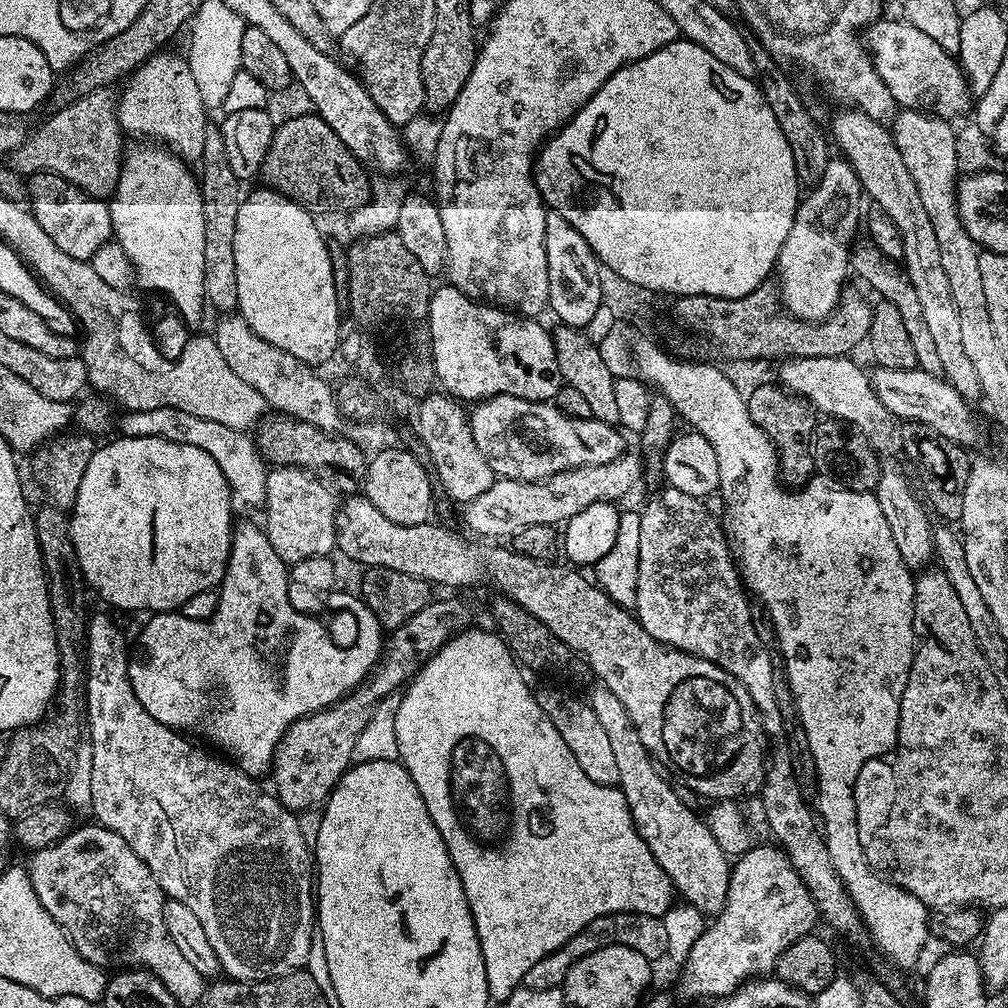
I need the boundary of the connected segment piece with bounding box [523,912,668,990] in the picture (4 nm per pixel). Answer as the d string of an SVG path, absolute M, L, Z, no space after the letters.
M615 912L606 914L602 918L594 918L594 922L590 922L582 930L578 930L578 934L574 934L574 938L570 938L570 942L558 946L558 950L554 950L550 954L546 954L546 958L542 958L542 962L534 962L534 966L530 966L530 970L526 970L523 987L530 990L560 988L566 974L570 974L570 966L574 966L574 962L586 958L586 954L594 954L594 950L602 950L606 946L615 944L630 946L630 950L638 950L638 954L642 954L650 962L657 962L656 960L665 959L668 956L666 926L661 917L639 916L637 912Z

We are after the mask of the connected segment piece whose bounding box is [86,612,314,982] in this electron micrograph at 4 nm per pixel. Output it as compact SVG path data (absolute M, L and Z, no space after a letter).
M104 612L91 613L88 616L86 633L86 732L92 742L94 754L94 770L90 770L90 794L92 795L91 815L96 816L95 823L102 828L109 828L118 833L146 862L146 866L154 874L165 897L186 902L190 910L202 922L202 930L206 930L206 938L218 958L223 973L231 979L241 982L272 980L287 972L303 969L304 956L314 948L314 864L310 859L310 844L304 841L304 832L300 829L301 817L284 807L271 791L263 792L253 777L236 767L227 759L215 760L208 752L195 748L187 735L181 734L175 728L168 728L158 718L154 718L138 702L134 694L134 686L130 686L128 662L130 659L130 640L120 633L120 628Z

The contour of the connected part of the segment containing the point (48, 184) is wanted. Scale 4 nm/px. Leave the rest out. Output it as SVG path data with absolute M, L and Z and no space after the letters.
M35 172L33 176L27 177L26 200L38 226L42 226L42 230L50 234L54 246L70 254L70 258L91 261L95 251L113 239L109 201L86 195L78 186L66 182L66 178L58 174Z

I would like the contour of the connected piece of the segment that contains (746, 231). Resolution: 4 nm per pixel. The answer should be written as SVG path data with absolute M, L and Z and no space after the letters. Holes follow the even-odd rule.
M677 38L666 46L654 50L646 58L636 60L632 64L623 64L596 93L572 115L558 132L553 132L544 141L534 160L534 179L540 196L547 207L566 218L582 237L590 244L590 249L597 256L603 267L614 270L621 280L632 284L645 293L665 292L671 298L681 296L717 296L718 298L742 298L742 294L750 294L759 284L765 283L773 275L777 267L779 251L786 241L784 236L784 148L790 148L790 142L784 144L786 134L778 126L778 118L774 118L774 110L766 102L760 92L760 84L755 79L738 74L738 70L730 70L723 62L718 62L714 54L702 50L694 42ZM712 104L721 104L724 108L732 108L736 104L736 128L728 116L716 116L712 120ZM736 136L736 156L732 153L732 139ZM736 192L736 208L728 204L728 196ZM736 212L736 228L707 228L715 220L724 220Z

